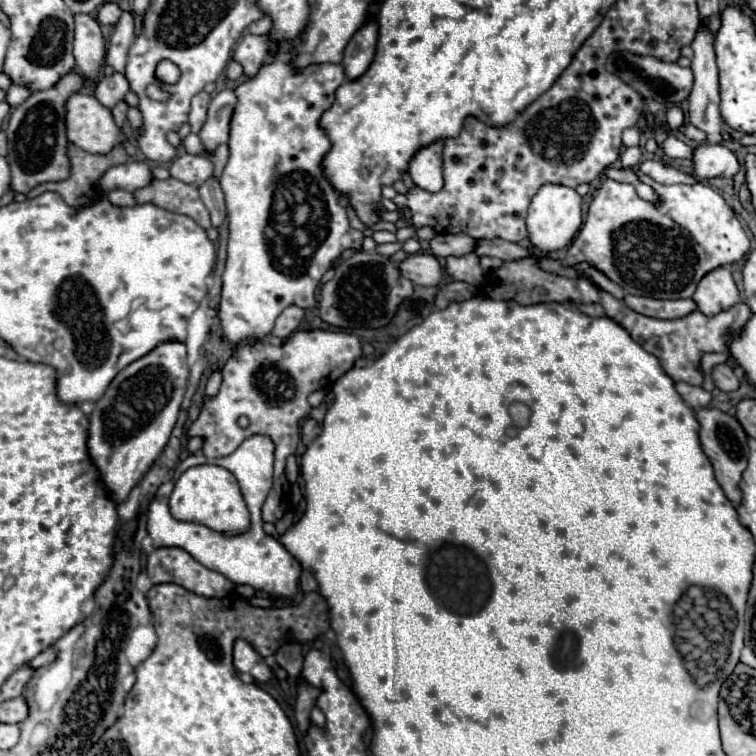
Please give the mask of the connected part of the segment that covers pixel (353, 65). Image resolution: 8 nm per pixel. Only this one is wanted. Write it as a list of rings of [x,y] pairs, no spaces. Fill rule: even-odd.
[[[368,18],[360,30],[350,38],[346,50],[344,50],[344,72],[350,80],[362,76],[362,72],[366,72],[366,68],[370,66],[370,60],[374,58],[376,52],[376,40],[378,40],[378,20],[376,18]]]

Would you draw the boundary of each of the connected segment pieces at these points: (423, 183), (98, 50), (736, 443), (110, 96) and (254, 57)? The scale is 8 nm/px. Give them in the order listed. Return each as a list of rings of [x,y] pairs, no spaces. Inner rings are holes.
[[[434,142],[414,156],[410,162],[410,176],[414,184],[426,192],[440,192],[444,188],[442,142]]]
[[[76,14],[76,36],[74,36],[74,58],[78,70],[88,78],[96,80],[98,70],[104,64],[104,36],[98,20],[90,14]]]
[[[706,406],[706,408],[700,408],[700,410],[694,410],[694,416],[700,424],[702,450],[706,452],[706,456],[710,458],[710,462],[714,466],[716,480],[722,486],[728,500],[738,504],[738,500],[742,498],[742,492],[738,492],[738,480],[742,478],[742,472],[746,468],[746,462],[748,462],[748,444],[746,444],[748,434],[744,432],[744,428],[740,426],[736,416],[730,416],[722,410],[718,410],[718,408]],[[742,444],[744,444],[744,456],[742,456]]]
[[[114,72],[112,76],[104,76],[100,80],[96,80],[94,84],[94,96],[96,100],[106,106],[106,108],[114,108],[120,100],[124,100],[124,94],[130,90],[130,86],[126,84],[124,74]]]
[[[246,34],[242,36],[242,40],[238,42],[236,50],[234,50],[234,60],[238,64],[242,64],[246,76],[254,76],[258,72],[258,68],[266,62],[272,60],[270,48],[274,44],[266,38],[266,36],[254,36],[254,34]]]

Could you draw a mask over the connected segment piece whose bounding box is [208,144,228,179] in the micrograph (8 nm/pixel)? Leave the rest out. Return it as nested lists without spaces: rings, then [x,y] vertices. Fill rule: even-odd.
[[[220,144],[212,154],[208,154],[208,158],[214,164],[214,177],[216,179],[220,178],[226,165],[226,160],[228,160],[228,146],[226,144]]]

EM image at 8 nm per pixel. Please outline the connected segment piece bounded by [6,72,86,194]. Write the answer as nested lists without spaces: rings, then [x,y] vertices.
[[[68,72],[56,86],[42,92],[32,92],[18,108],[12,110],[8,122],[8,164],[12,170],[12,190],[28,194],[30,188],[42,182],[60,182],[70,176],[70,160],[66,156],[66,100],[80,92],[86,78]]]

